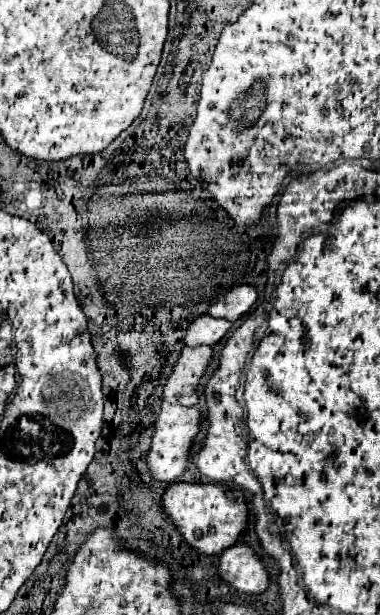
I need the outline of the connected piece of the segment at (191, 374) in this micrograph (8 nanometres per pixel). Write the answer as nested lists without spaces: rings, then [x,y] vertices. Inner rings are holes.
[[[186,346],[180,352],[180,358],[172,374],[166,380],[164,400],[170,404],[196,406],[198,404],[198,396],[196,396],[198,384],[200,384],[200,378],[206,374],[210,360],[212,360],[210,346],[198,346],[198,348]]]

